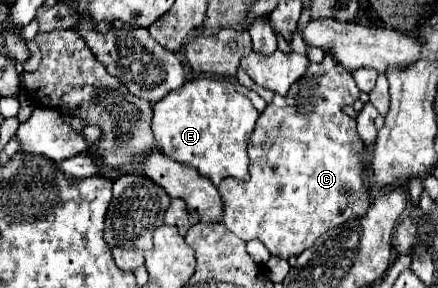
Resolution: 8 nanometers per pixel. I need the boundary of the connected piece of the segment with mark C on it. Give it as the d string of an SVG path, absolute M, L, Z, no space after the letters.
M330 53L324 55L322 63L310 63L302 79L298 79L284 97L274 93L272 103L260 113L254 135L250 137L250 179L240 181L228 177L218 185L222 201L226 203L226 227L234 235L246 243L258 239L271 256L290 259L298 257L328 229L366 213L366 207L370 207L370 187L364 185L364 179L372 177L372 167L368 165L368 149L356 131L356 121L344 113L344 107L352 105L358 97L360 89L352 73Z

